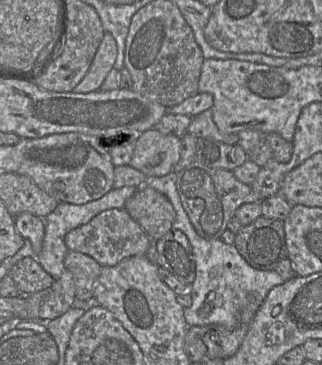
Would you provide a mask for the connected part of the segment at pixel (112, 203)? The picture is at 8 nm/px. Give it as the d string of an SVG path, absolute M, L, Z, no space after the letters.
M140 187L112 188L101 198L82 205L60 202L55 210L44 218L45 235L43 245L40 253L36 256L37 261L43 269L51 275L54 280L58 279L65 269L64 260L69 251L64 241L66 234L72 229L87 224L96 215L105 210L112 208L123 209L125 202L137 191L138 188Z

